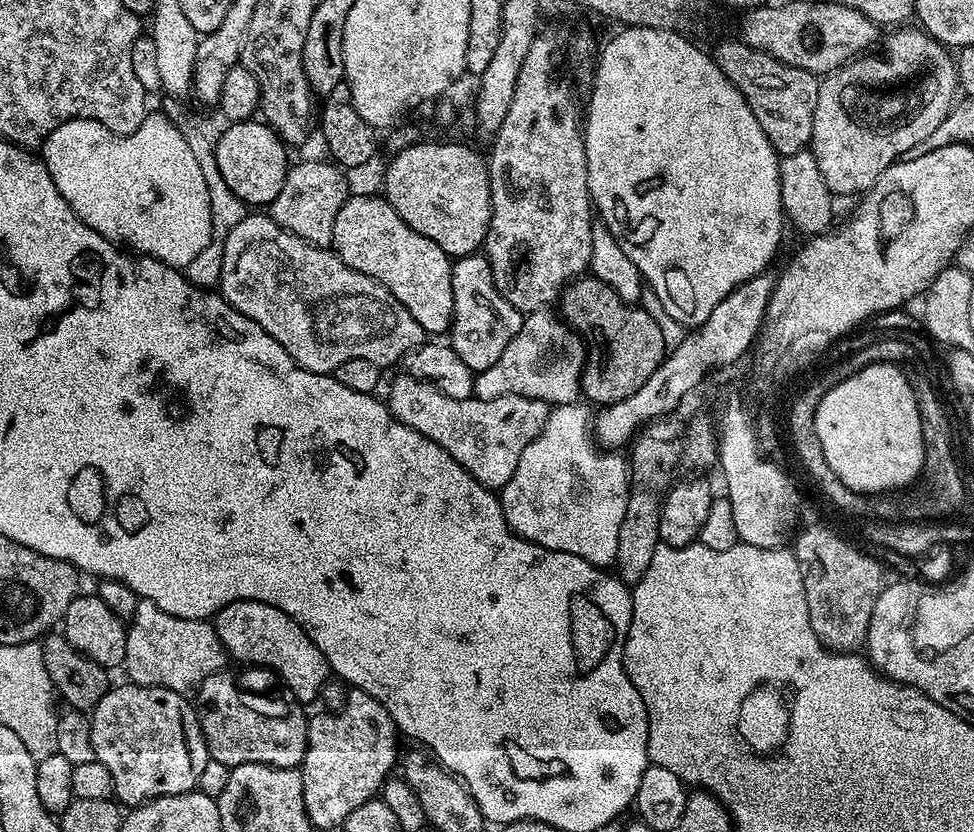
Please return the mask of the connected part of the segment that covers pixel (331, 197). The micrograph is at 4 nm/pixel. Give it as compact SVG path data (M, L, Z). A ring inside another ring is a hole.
M320 160L293 163L286 174L282 190L278 190L278 198L274 198L270 205L270 215L274 222L278 222L278 226L282 226L290 234L302 238L316 248L331 249L334 218L338 218L338 210L342 210L350 189L344 181L345 173L335 163L327 163L323 164Z

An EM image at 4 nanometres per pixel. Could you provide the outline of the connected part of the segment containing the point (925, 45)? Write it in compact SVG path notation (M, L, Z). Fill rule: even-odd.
M908 27L893 31L896 33L888 40L888 56L865 54L820 80L818 106L814 106L814 130L810 151L818 162L818 170L829 192L837 197L867 192L878 177L891 164L895 164L906 150L922 142L941 125L957 99L958 79L953 53L919 27ZM915 76L920 76L916 80L916 92L906 93L901 100L896 92L872 92L872 88L900 84L903 80L914 79Z

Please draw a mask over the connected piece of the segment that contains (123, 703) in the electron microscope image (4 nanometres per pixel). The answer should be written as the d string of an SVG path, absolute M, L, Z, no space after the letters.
M124 682L121 688L116 688L116 686L109 687L106 695L96 703L95 708L91 709L90 719L92 722L94 754L96 755L96 760L102 762L102 766L106 766L106 770L110 770L110 774L114 778L115 799L121 805L135 806L137 804L145 804L147 800L157 800L163 796L173 796L174 794L186 794L187 792L197 791L196 783L198 782L198 774L202 774L202 770L206 767L206 762L210 757L208 755L208 747L204 741L204 735L200 729L200 723L196 720L196 709L189 701L187 704L184 700L187 699L181 693L174 690L166 690L165 688L158 687L143 688L141 684Z

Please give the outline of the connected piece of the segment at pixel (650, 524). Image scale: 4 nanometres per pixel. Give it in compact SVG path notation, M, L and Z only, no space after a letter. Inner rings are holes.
M671 420L653 421L645 425L639 434L633 439L631 448L632 454L628 456L630 491L628 494L626 514L618 530L618 552L615 555L616 563L614 570L624 584L634 586L646 574L646 569L650 566L650 561L660 543L660 509L662 507L662 495L671 485L672 470L677 467L681 457L681 434L680 426L676 426Z

